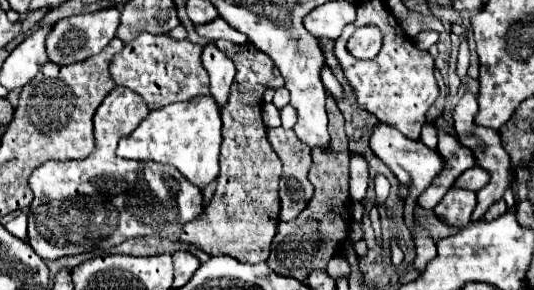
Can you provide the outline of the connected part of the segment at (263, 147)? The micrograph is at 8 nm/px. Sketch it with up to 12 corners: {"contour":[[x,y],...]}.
{"contour":[[219,39],[237,69],[217,189],[181,241],[263,263],[281,161],[261,119],[283,85],[255,45]]}

